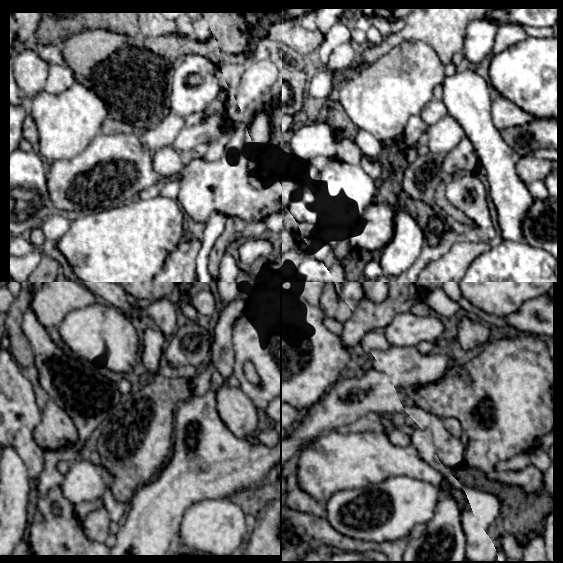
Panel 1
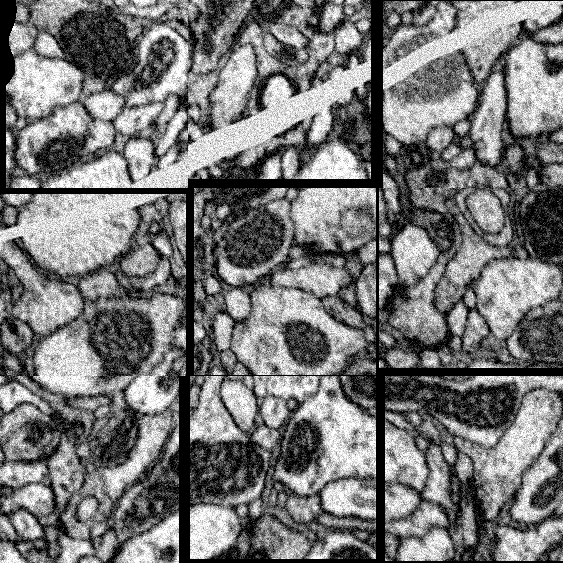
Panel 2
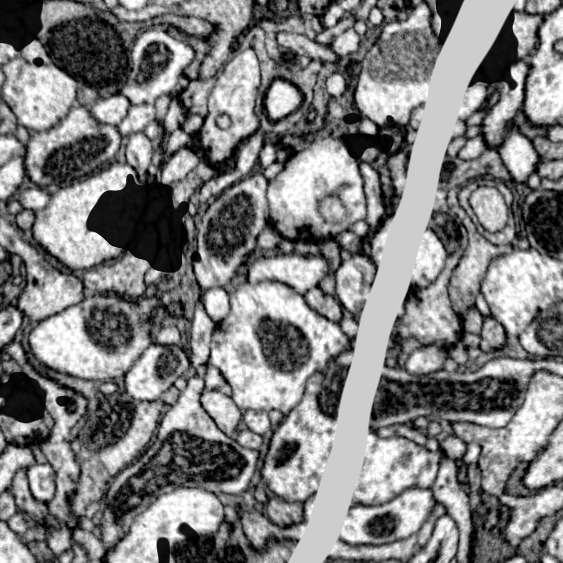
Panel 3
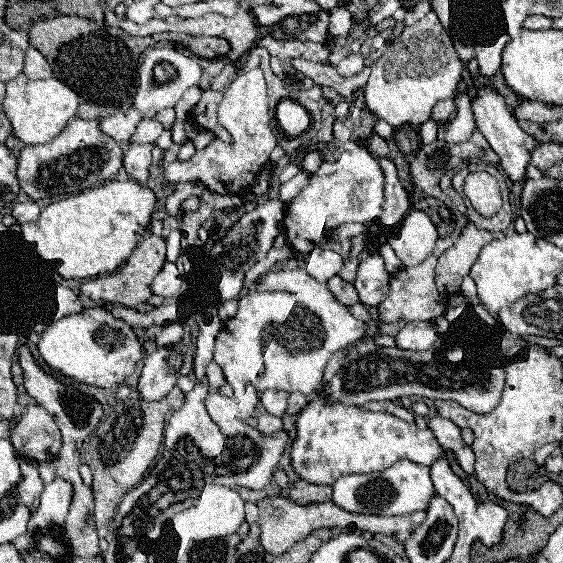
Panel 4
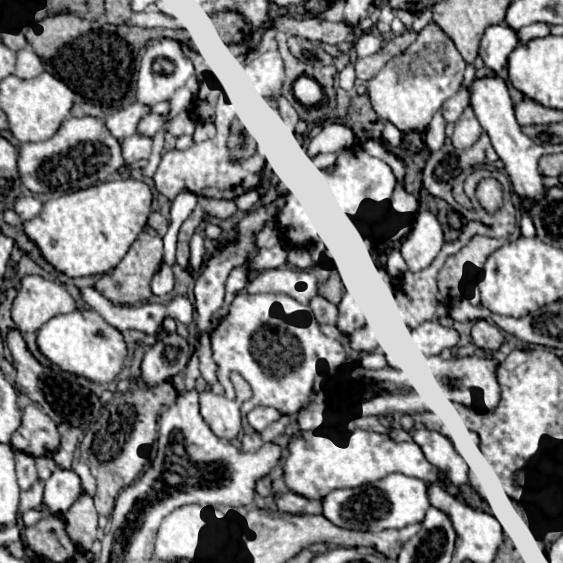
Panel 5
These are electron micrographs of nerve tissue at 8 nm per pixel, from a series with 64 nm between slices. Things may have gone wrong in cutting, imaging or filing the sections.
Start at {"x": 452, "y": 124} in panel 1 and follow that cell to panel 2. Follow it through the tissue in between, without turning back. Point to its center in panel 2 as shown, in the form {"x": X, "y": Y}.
{"x": 467, "y": 158}

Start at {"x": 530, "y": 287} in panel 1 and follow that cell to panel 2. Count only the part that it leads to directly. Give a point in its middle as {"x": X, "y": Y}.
{"x": 508, "y": 290}

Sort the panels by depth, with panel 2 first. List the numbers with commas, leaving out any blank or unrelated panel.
2, 3, 4, 5, 1

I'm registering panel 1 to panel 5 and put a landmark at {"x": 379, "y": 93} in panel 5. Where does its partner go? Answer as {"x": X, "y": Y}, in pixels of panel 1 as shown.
{"x": 354, "y": 99}

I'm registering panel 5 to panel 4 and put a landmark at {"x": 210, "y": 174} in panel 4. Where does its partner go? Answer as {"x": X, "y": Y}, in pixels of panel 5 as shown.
{"x": 201, "y": 172}

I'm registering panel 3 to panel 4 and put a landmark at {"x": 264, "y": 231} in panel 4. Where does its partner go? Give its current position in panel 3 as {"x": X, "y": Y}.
{"x": 249, "y": 210}

